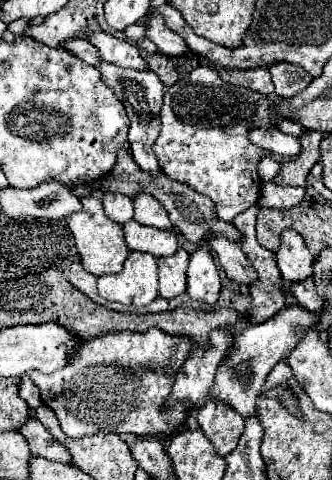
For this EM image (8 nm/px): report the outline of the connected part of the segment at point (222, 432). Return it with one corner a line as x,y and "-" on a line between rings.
208,400
198,410
198,424
214,444
218,456
230,454
242,436
242,418
222,402

